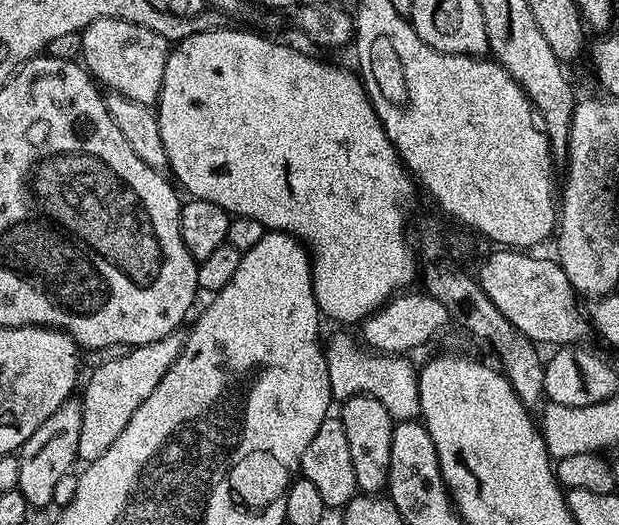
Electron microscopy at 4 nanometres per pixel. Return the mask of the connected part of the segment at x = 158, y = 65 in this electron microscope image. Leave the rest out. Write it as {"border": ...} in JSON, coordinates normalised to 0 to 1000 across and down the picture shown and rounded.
{"border":[[[158,36],[131,59],[129,74],[131,118],[160,160],[173,158],[179,175],[213,185],[213,192],[254,198],[271,103],[271,84],[265,70],[213,40]]]}

